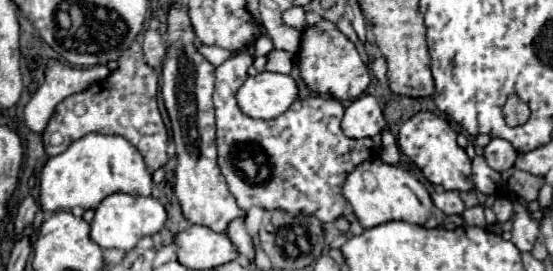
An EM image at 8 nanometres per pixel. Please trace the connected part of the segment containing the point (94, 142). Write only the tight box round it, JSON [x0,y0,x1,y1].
[40,134,152,212]

